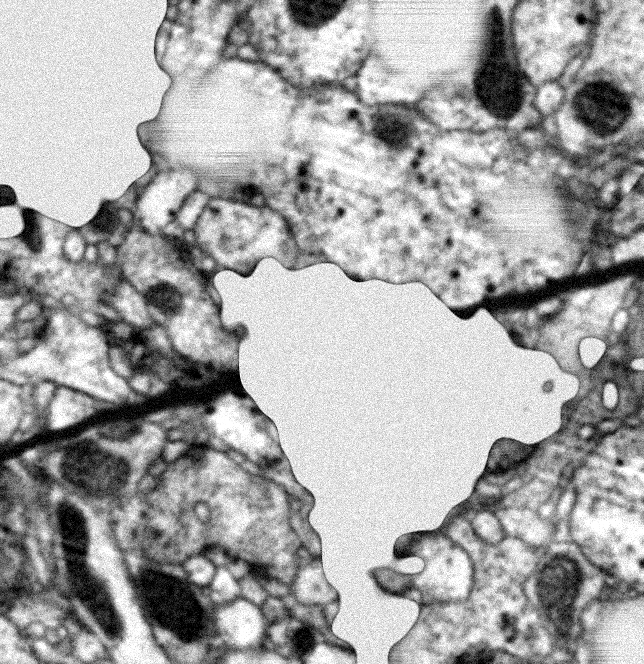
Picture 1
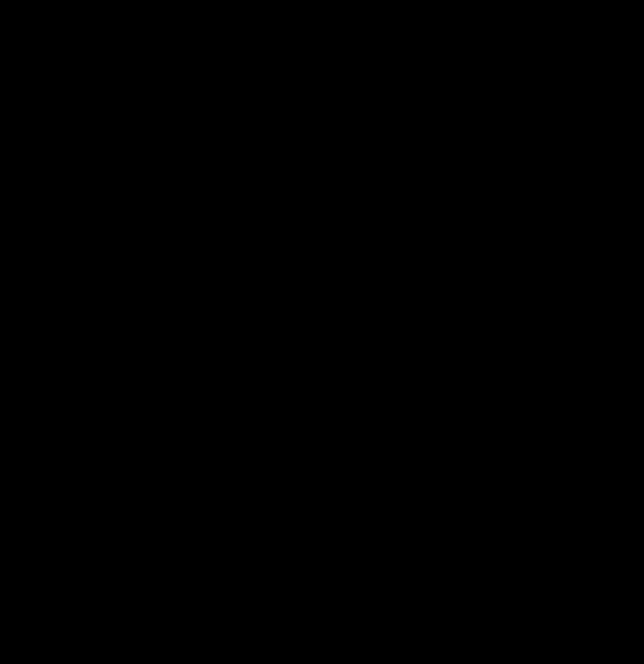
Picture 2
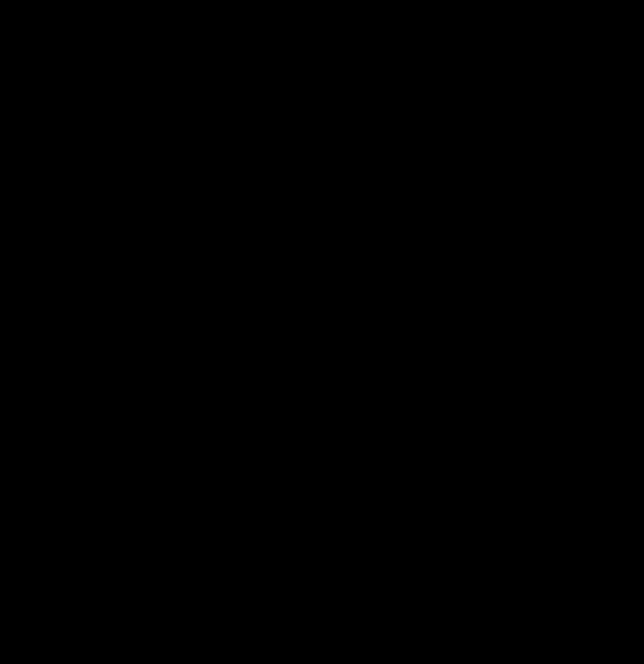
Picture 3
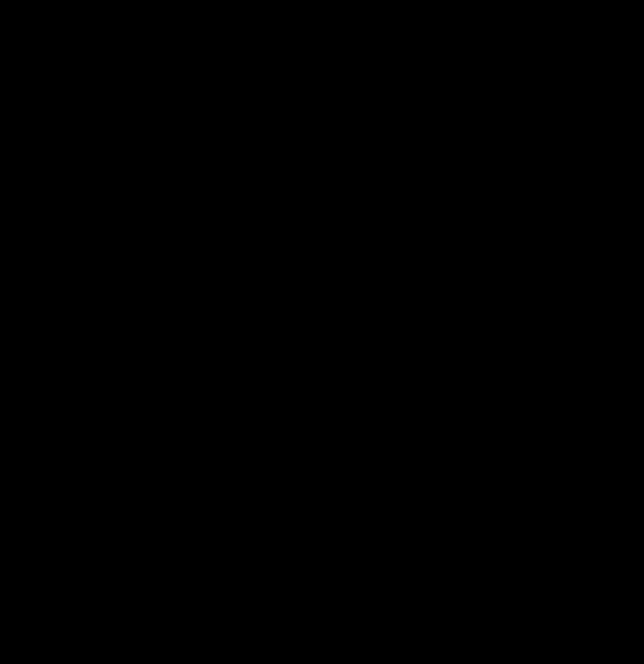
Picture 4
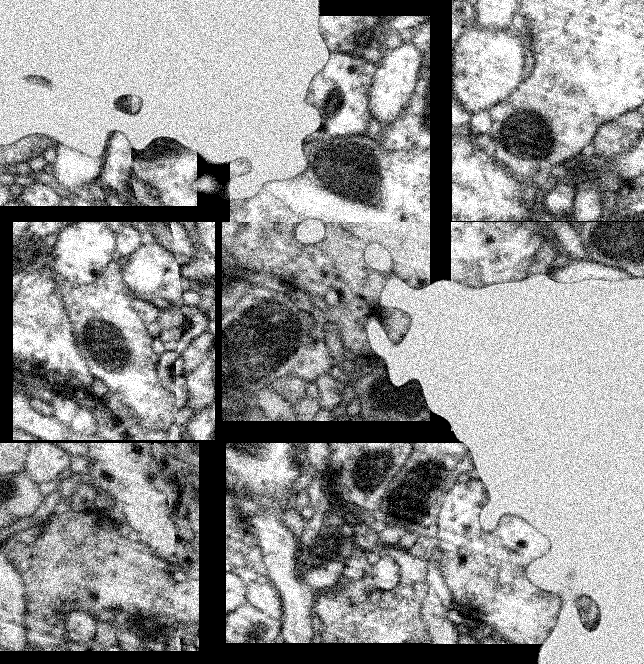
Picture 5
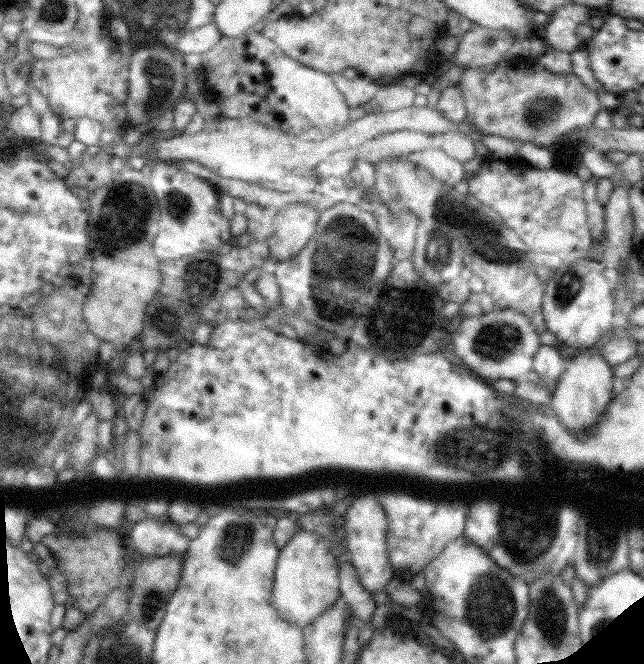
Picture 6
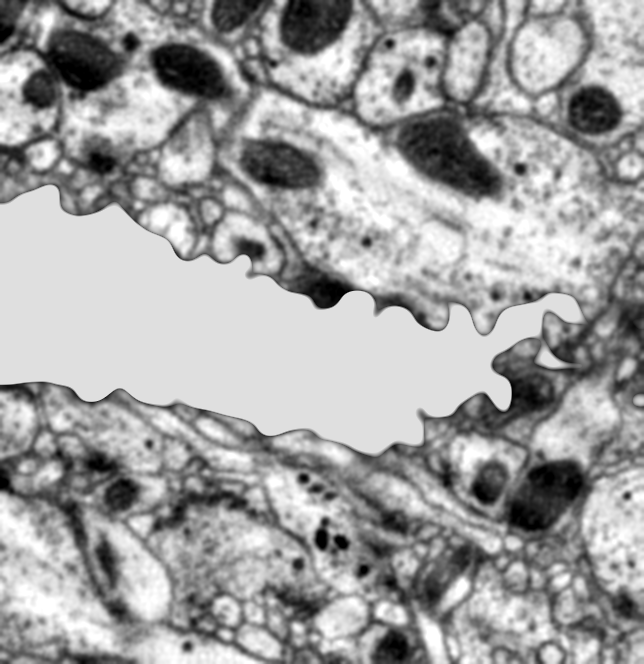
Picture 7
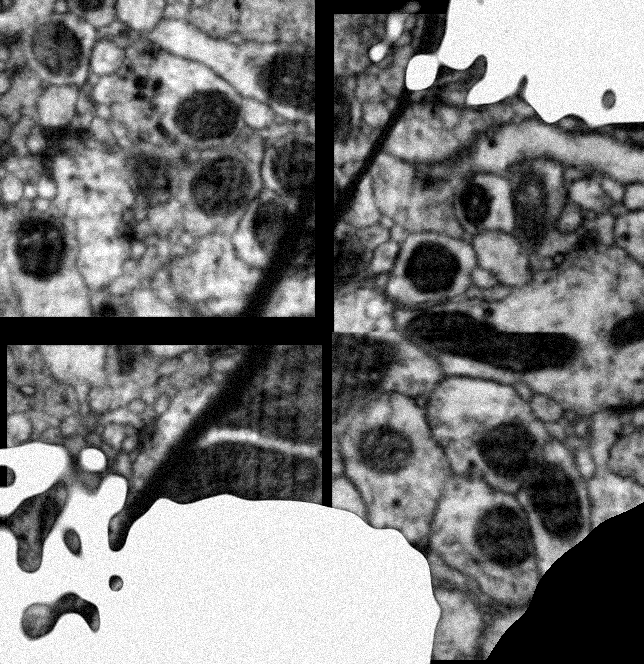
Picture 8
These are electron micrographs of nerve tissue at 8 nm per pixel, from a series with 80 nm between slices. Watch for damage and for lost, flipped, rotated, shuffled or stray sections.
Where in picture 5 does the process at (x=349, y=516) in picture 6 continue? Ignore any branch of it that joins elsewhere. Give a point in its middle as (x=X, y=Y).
(x=396, y=78)

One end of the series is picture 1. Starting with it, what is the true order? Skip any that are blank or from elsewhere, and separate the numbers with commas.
1, 5, 7, 6, 8

